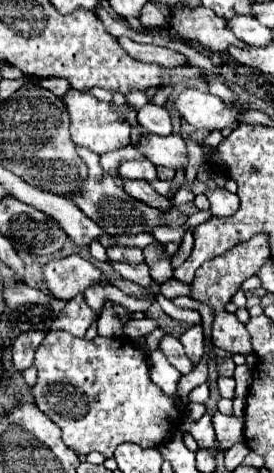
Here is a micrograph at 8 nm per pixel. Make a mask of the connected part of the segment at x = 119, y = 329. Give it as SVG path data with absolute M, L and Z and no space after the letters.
M105 301L104 307L105 313L97 321L99 335L107 337L107 339L119 339L119 337L123 337L123 325L121 325L119 317L115 314L113 302Z

